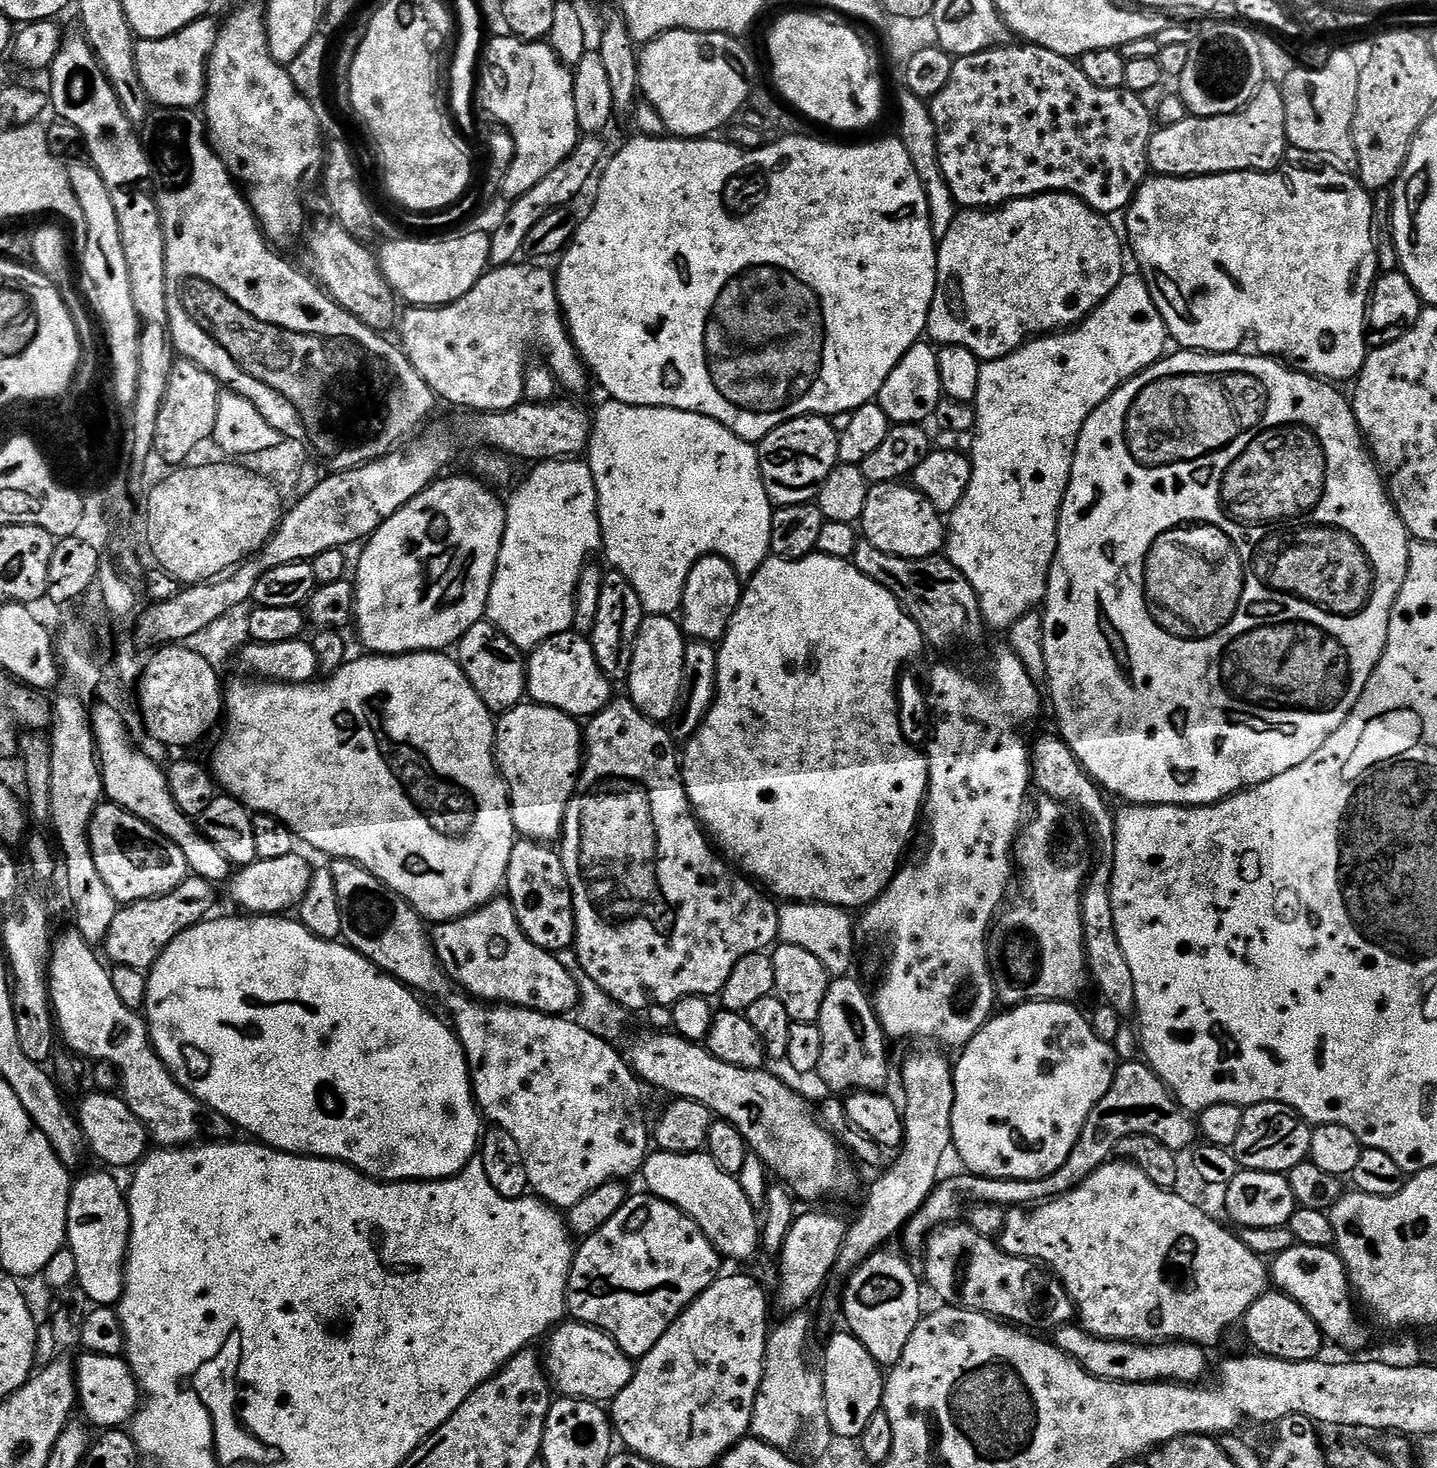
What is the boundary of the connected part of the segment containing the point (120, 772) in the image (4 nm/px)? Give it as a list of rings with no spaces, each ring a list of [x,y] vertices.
[[[100,704],[96,709],[91,709],[90,721],[92,736],[96,739],[96,758],[100,762],[104,796],[122,810],[134,814],[139,820],[158,830],[158,834],[162,834],[170,842],[174,842],[174,846],[178,846],[178,850],[182,850],[182,854],[186,856],[191,875],[213,882],[224,879],[227,881],[233,875],[233,865],[229,864],[222,850],[214,846],[214,842],[201,834],[197,821],[180,811],[178,802],[174,802],[174,794],[170,794],[165,769],[159,768],[146,753],[139,752],[132,745],[123,714],[108,704]]]

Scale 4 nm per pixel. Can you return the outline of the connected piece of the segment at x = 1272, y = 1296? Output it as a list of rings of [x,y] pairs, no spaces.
[[[1279,1290],[1265,1291],[1263,1296],[1248,1307],[1248,1313],[1244,1315],[1242,1329],[1248,1335],[1248,1340],[1253,1344],[1255,1351],[1262,1356],[1273,1356],[1279,1360],[1289,1360],[1290,1362],[1306,1362],[1315,1360],[1321,1355],[1326,1337],[1320,1331],[1319,1326],[1290,1298],[1286,1293]]]

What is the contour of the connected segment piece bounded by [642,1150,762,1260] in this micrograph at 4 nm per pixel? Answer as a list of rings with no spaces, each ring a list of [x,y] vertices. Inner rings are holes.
[[[707,1151],[661,1152],[645,1156],[642,1177],[651,1195],[670,1202],[686,1213],[704,1231],[721,1257],[748,1260],[762,1244],[762,1224],[758,1212],[746,1194],[739,1179],[726,1174],[712,1161]]]

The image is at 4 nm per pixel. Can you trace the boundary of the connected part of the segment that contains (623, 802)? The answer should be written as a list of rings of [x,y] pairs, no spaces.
[[[627,698],[613,699],[611,704],[591,717],[587,724],[586,755],[582,760],[582,775],[576,785],[575,795],[568,802],[568,811],[564,813],[562,833],[562,845],[564,844],[562,859],[568,885],[572,891],[572,909],[576,915],[574,949],[577,958],[580,959],[586,974],[598,984],[602,991],[627,1010],[644,1008],[647,1004],[671,1006],[687,996],[719,997],[723,987],[726,986],[727,979],[730,978],[731,971],[738,965],[740,959],[755,952],[771,949],[777,943],[780,908],[772,905],[773,901],[751,879],[745,878],[739,871],[729,867],[714,851],[705,829],[698,823],[692,811],[692,805],[688,802],[683,779],[677,778],[677,757],[675,760],[674,757],[668,756],[667,750],[664,749],[667,744],[670,744],[670,732],[667,727],[651,720],[649,716],[643,716]]]

